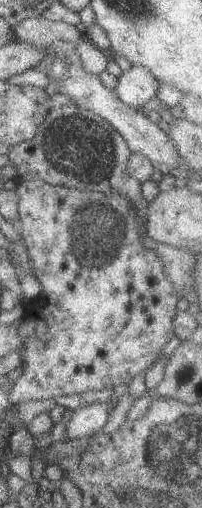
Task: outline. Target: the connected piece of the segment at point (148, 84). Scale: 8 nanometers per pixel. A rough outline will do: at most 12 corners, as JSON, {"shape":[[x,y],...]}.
{"shape":[[132,67],[113,90],[139,109],[157,96],[159,83],[147,69]]}

